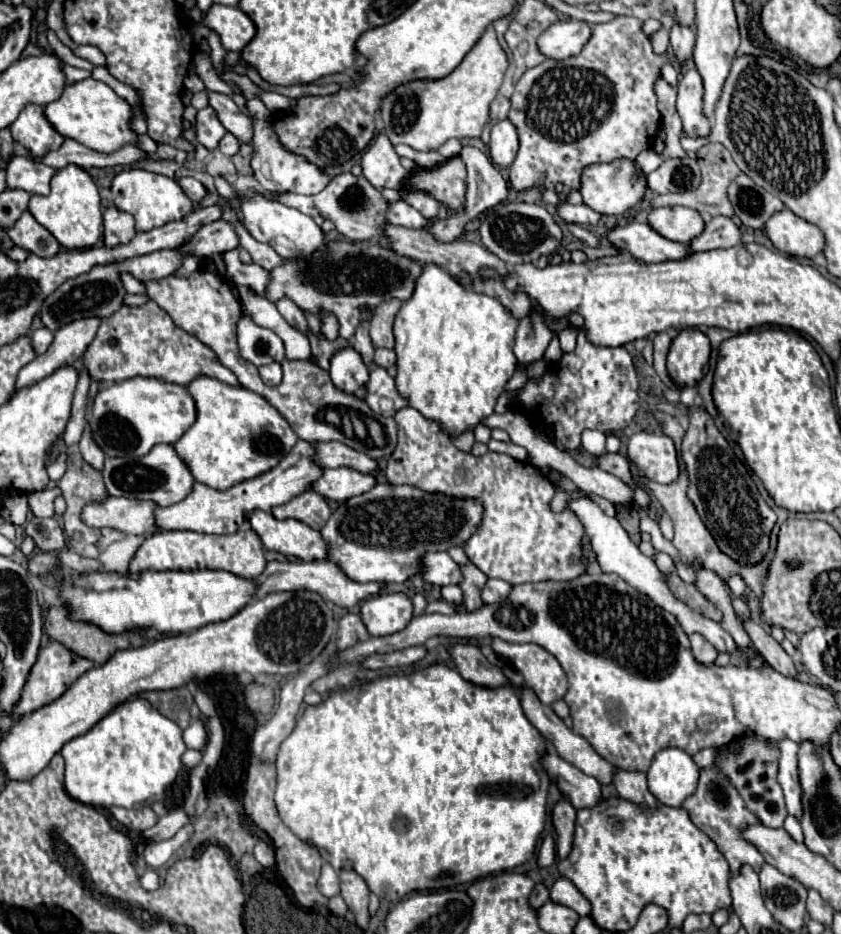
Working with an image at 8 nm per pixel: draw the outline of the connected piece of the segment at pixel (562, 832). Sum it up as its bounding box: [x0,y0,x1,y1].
[552,798,576,858]

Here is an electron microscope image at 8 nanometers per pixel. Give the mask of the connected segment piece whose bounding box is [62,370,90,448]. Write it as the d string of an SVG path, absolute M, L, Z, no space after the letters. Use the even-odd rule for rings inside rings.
M86 370L80 372L80 380L78 380L78 386L76 386L76 392L74 392L74 402L72 402L72 414L70 414L70 420L68 420L68 426L62 434L66 446L70 448L72 444L76 444L82 436L82 430L86 426L86 402L88 402L88 388L90 388L90 378L86 378Z

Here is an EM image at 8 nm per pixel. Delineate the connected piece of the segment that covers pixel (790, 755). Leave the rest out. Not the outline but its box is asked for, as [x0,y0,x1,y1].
[774,740,802,822]

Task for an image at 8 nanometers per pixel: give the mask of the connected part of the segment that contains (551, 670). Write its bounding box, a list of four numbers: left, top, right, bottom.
[492,638,568,706]

